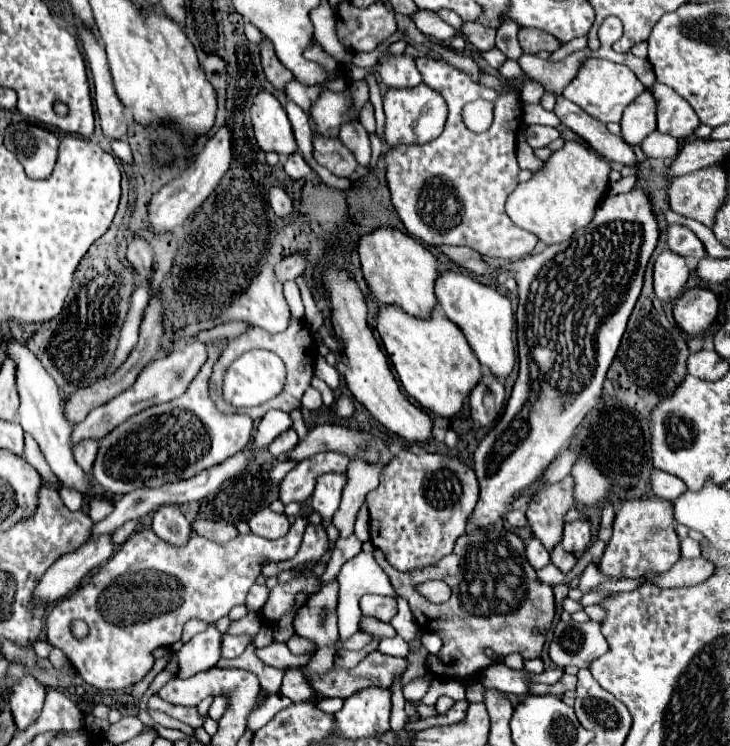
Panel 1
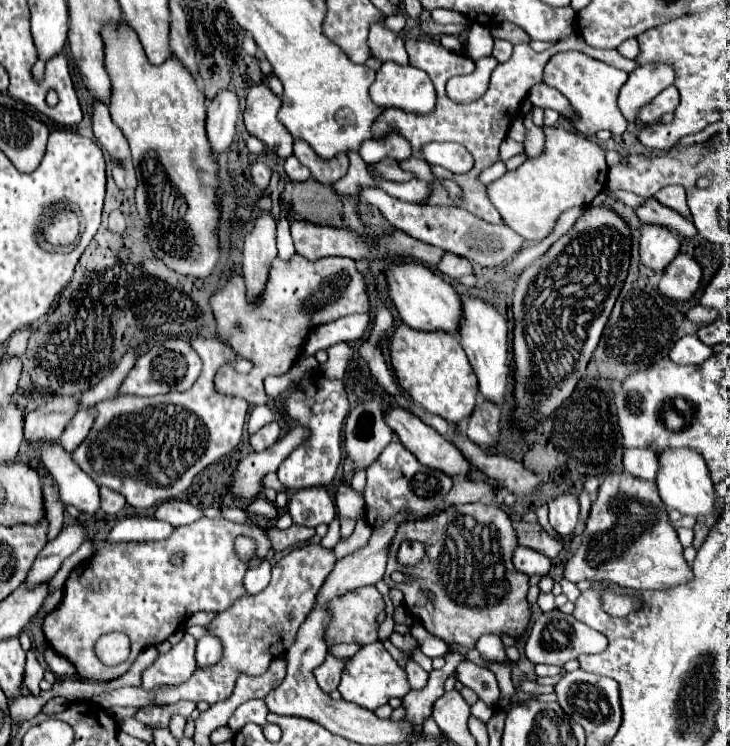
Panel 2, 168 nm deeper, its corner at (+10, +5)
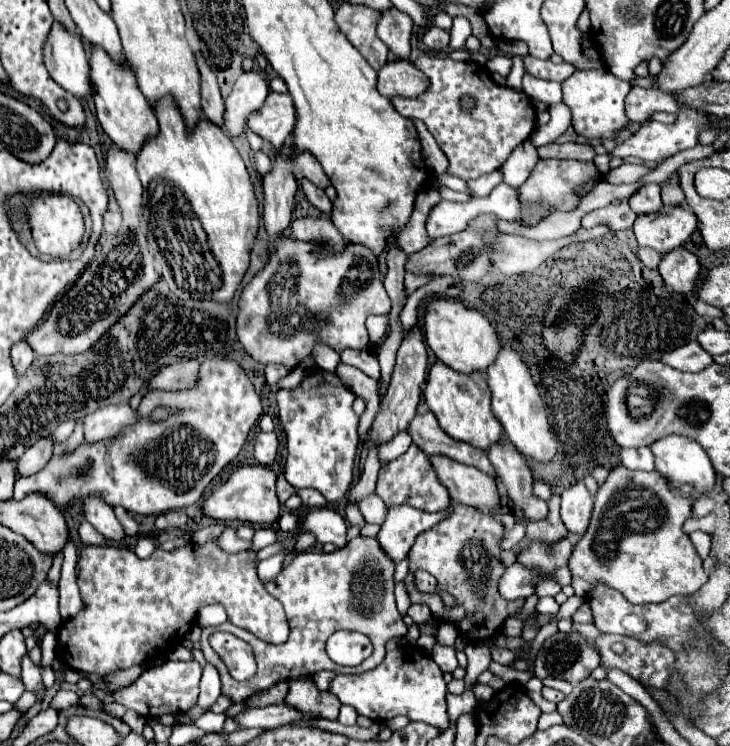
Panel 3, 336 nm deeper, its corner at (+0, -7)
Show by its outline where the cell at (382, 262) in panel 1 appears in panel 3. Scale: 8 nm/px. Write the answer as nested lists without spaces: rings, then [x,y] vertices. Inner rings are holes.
[[[434,298],[430,302],[424,316],[424,334],[436,358],[460,374],[474,374],[474,372],[484,374],[486,368],[494,364],[502,348],[494,328],[480,312],[470,310],[460,302],[450,302],[444,298]]]

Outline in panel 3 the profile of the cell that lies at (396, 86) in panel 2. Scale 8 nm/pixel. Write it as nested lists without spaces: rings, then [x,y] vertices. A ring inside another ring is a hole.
[[[394,60],[386,62],[378,70],[378,92],[382,96],[418,96],[426,90],[428,78],[410,62]]]

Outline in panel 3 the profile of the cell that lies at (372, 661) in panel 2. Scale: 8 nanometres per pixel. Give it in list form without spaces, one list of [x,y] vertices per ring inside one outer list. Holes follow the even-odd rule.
[[[400,646],[386,652],[382,664],[370,672],[352,674],[352,676],[334,676],[328,688],[342,704],[354,706],[358,714],[368,716],[374,722],[386,722],[394,716],[406,716],[412,722],[426,722],[434,728],[446,730],[450,718],[446,712],[446,694],[448,688],[442,678],[438,664],[418,646]]]

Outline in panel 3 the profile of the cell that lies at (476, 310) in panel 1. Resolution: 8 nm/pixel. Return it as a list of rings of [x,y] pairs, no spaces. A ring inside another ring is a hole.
[[[502,346],[498,360],[486,370],[488,386],[492,390],[492,412],[500,420],[506,438],[516,446],[516,450],[530,460],[536,462],[552,462],[558,452],[558,442],[552,434],[548,424],[548,416],[544,410],[544,402],[538,394],[538,388],[520,356],[512,350]]]

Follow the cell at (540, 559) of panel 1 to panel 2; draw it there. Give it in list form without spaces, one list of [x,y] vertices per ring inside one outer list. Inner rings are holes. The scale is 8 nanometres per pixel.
[[[518,546],[514,552],[512,562],[516,564],[516,568],[528,576],[532,574],[548,574],[552,560],[548,560],[546,556],[540,556],[540,552],[532,552],[532,548],[524,548]]]

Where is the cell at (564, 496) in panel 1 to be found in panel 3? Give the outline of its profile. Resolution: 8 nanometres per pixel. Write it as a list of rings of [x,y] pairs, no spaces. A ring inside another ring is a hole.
[[[432,412],[426,414],[416,414],[412,418],[412,422],[408,424],[408,434],[412,436],[414,444],[424,450],[428,456],[448,456],[456,462],[462,464],[470,464],[476,466],[478,470],[494,476],[494,468],[486,456],[486,452],[482,450],[474,450],[474,446],[466,444],[466,442],[458,442],[454,438],[450,438],[440,426],[438,420]]]

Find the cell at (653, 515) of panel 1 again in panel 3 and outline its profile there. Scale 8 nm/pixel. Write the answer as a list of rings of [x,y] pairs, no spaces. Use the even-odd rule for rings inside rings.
[[[622,464],[614,466],[606,482],[598,486],[590,526],[584,532],[584,536],[578,540],[574,554],[570,558],[572,586],[576,594],[586,596],[586,592],[590,592],[594,582],[610,584],[614,590],[622,592],[626,600],[630,600],[632,604],[660,602],[676,594],[686,596],[698,592],[708,582],[708,574],[702,566],[702,558],[698,558],[692,540],[682,530],[684,520],[692,516],[694,502],[690,494],[692,494],[690,486],[680,486],[672,490],[670,482],[656,470],[642,472],[642,470],[628,470]]]

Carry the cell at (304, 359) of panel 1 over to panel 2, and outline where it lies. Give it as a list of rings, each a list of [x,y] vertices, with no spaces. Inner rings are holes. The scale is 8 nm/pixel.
[[[296,254],[290,262],[282,262],[278,258],[272,262],[264,300],[258,308],[252,308],[246,302],[242,276],[234,276],[220,292],[216,292],[210,298],[210,306],[216,320],[218,338],[224,340],[238,358],[248,358],[254,362],[250,374],[238,374],[232,364],[220,366],[214,378],[214,388],[224,396],[238,396],[250,406],[258,406],[268,402],[264,378],[282,376],[294,366],[310,330],[348,314],[366,312],[368,296],[364,280],[352,258],[336,256],[308,262]],[[236,322],[242,324],[242,330],[236,328]]]

